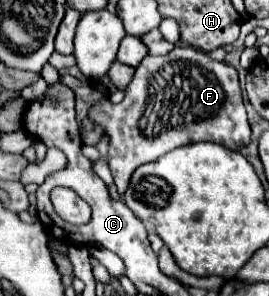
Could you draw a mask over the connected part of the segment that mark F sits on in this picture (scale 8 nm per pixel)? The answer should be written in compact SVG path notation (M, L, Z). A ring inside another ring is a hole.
M176 47L168 55L154 57L148 55L142 59L142 63L136 67L136 75L130 81L130 85L124 89L126 97L122 103L114 105L108 99L98 101L90 109L92 123L104 127L104 133L110 139L108 145L108 165L114 177L114 183L118 185L118 193L124 195L130 175L136 167L156 161L164 153L198 141L214 141L220 143L232 151L240 151L244 145L250 143L250 125L246 119L246 109L242 105L242 91L238 83L238 73L228 63L214 61L208 57L208 53L194 49L194 47Z

